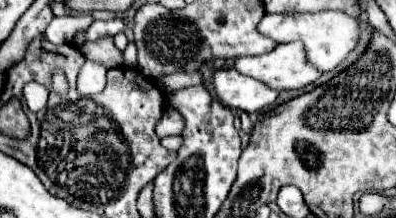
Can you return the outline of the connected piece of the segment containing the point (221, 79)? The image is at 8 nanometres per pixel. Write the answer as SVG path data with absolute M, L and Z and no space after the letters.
M234 68L228 70L216 70L212 74L212 86L216 98L234 110L244 112L256 112L264 106L270 106L278 92L264 88L264 84L258 84L258 80L250 76L242 76Z

